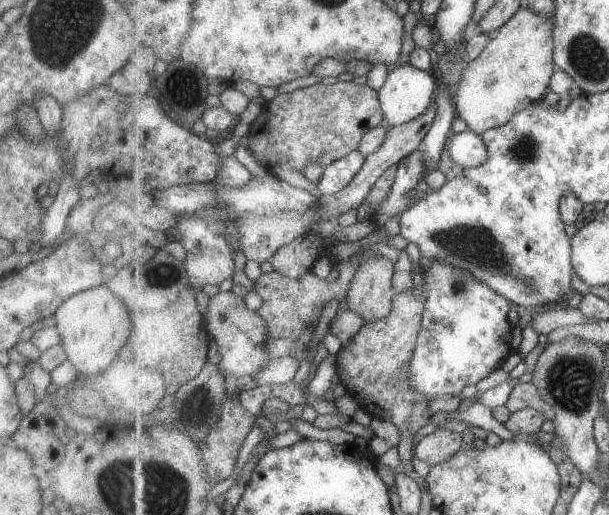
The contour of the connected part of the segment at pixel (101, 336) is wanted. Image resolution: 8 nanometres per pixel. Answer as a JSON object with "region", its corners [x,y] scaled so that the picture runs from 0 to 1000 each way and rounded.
{"region":[[[167,550],[108,579],[85,610],[112,701],[133,730],[159,730],[192,691],[212,652],[212,617],[199,583]]]}

